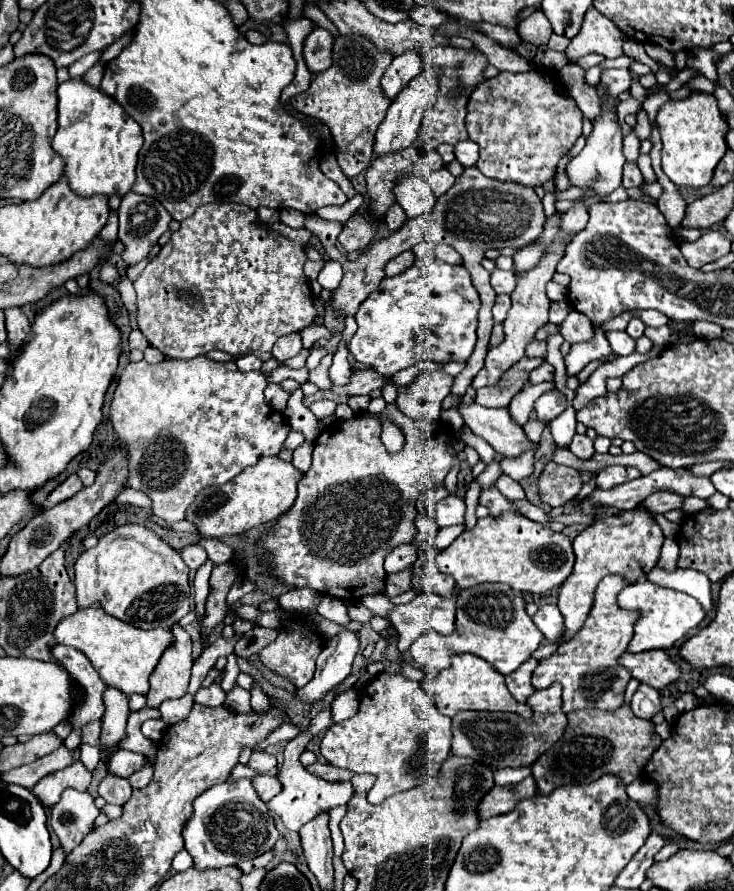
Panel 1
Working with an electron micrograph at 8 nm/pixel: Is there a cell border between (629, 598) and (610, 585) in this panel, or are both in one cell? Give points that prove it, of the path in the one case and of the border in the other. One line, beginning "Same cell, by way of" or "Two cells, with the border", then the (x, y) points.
Two cells, with the border (633, 626), (636, 624), (638, 615), (635, 614), (634, 611), (626, 611), (617, 606), (618, 593), (622, 592), (623, 588), (628, 587), (628, 585)

